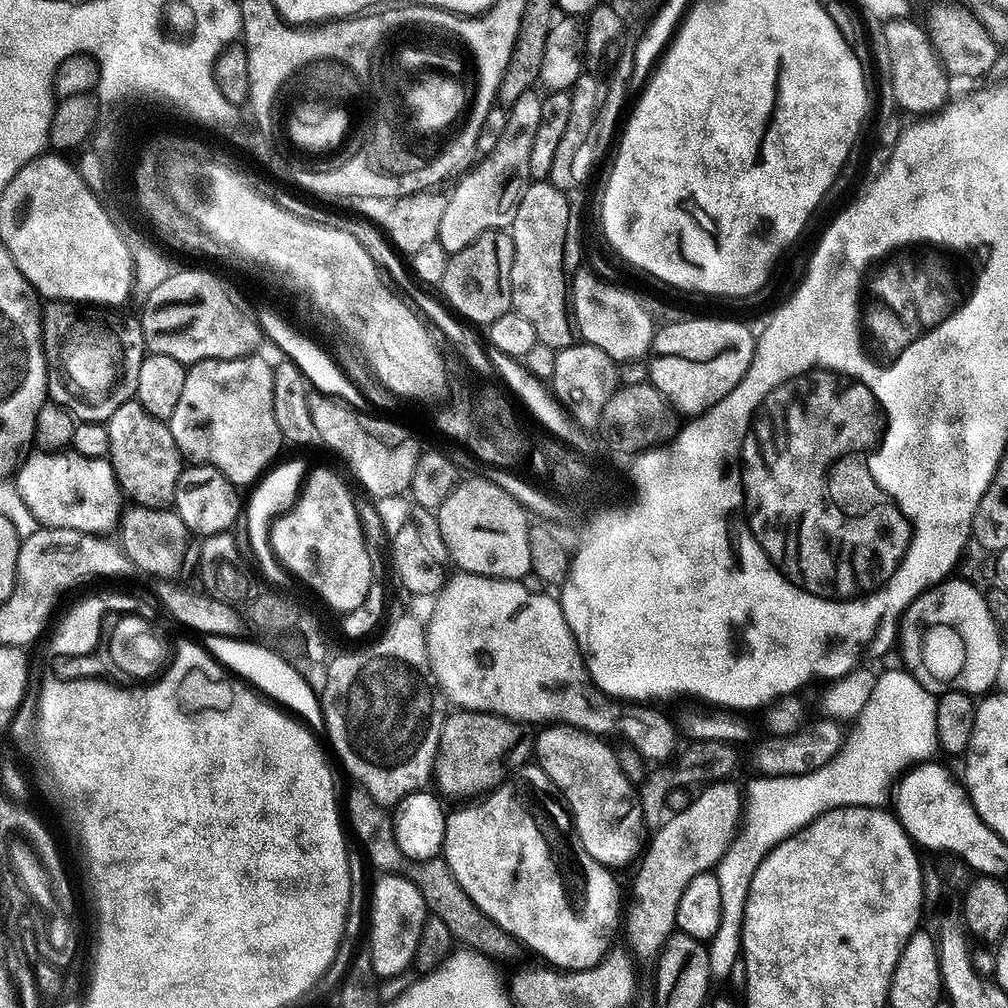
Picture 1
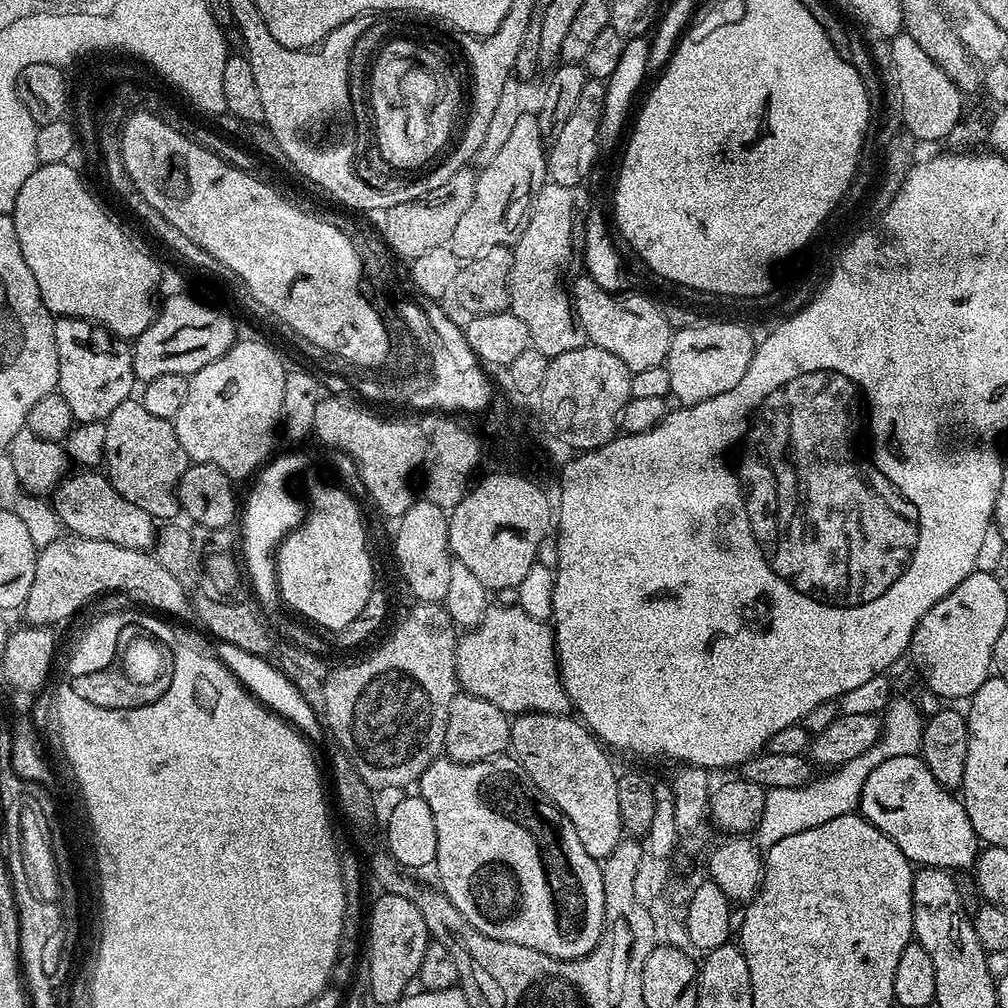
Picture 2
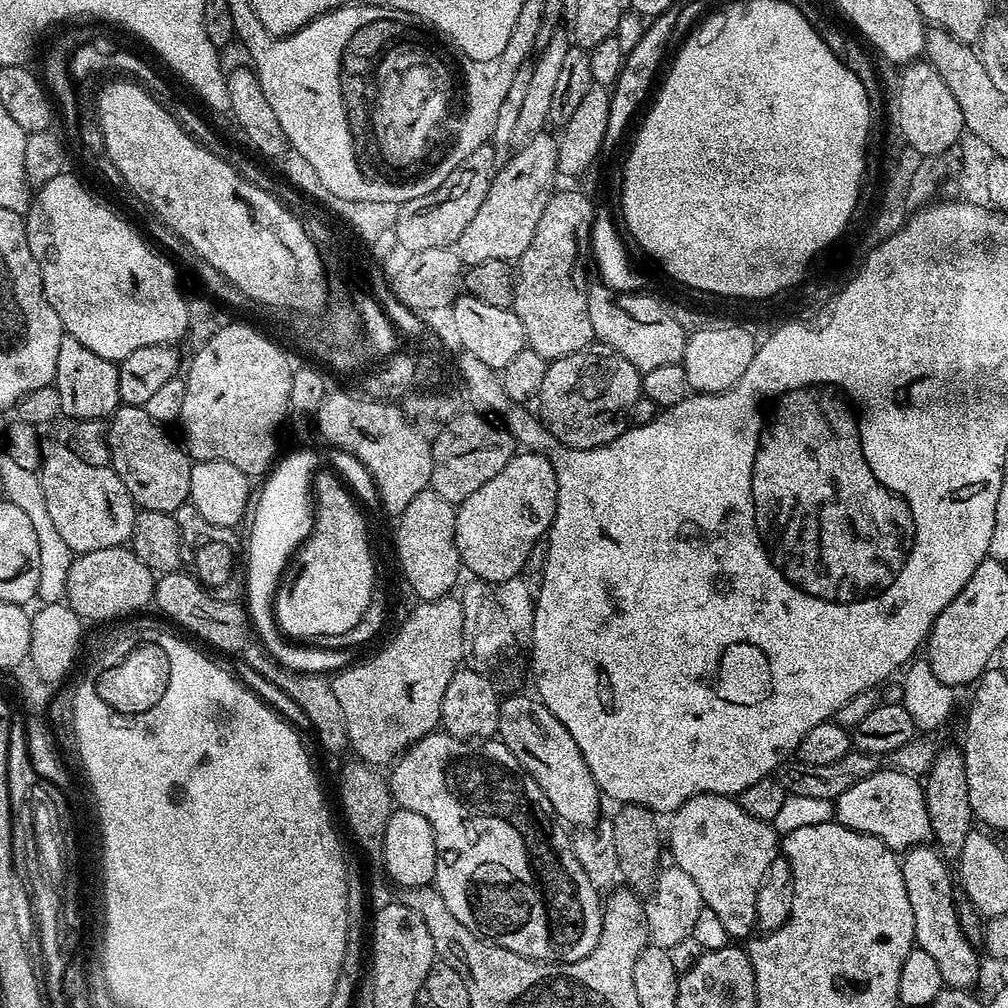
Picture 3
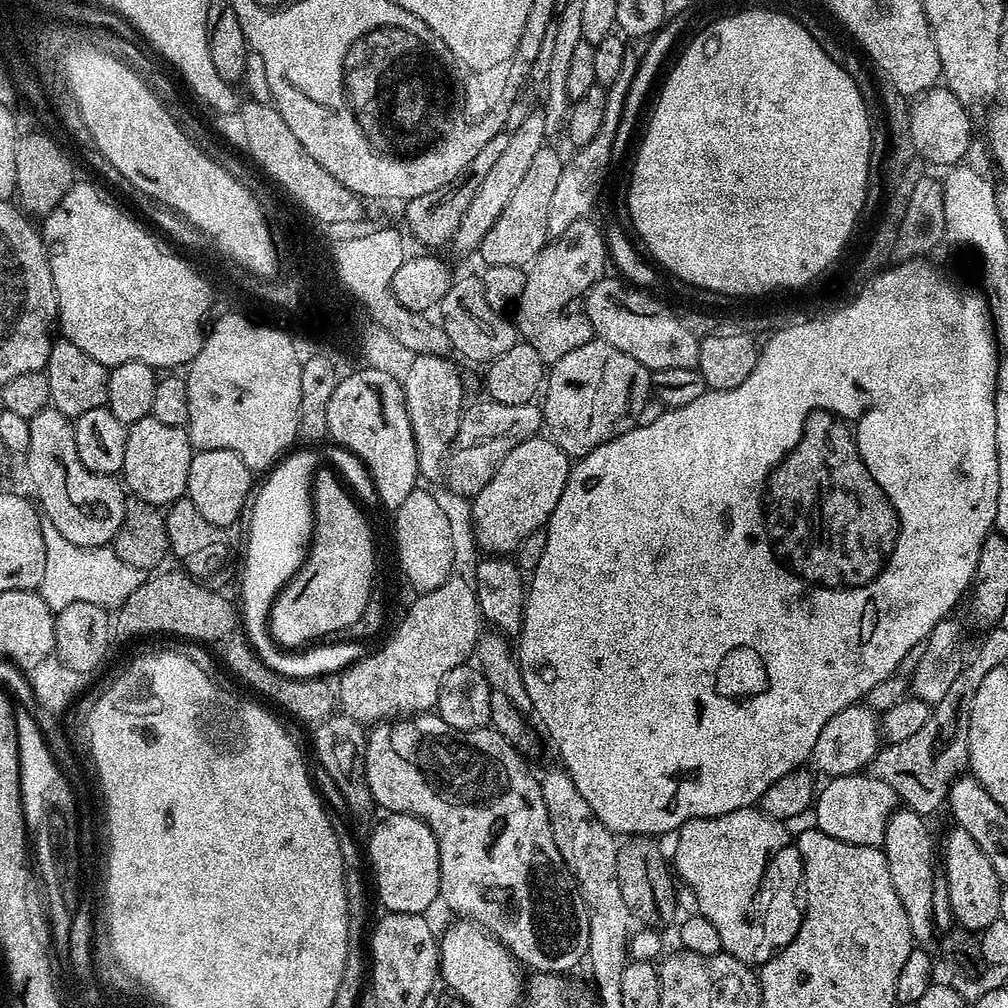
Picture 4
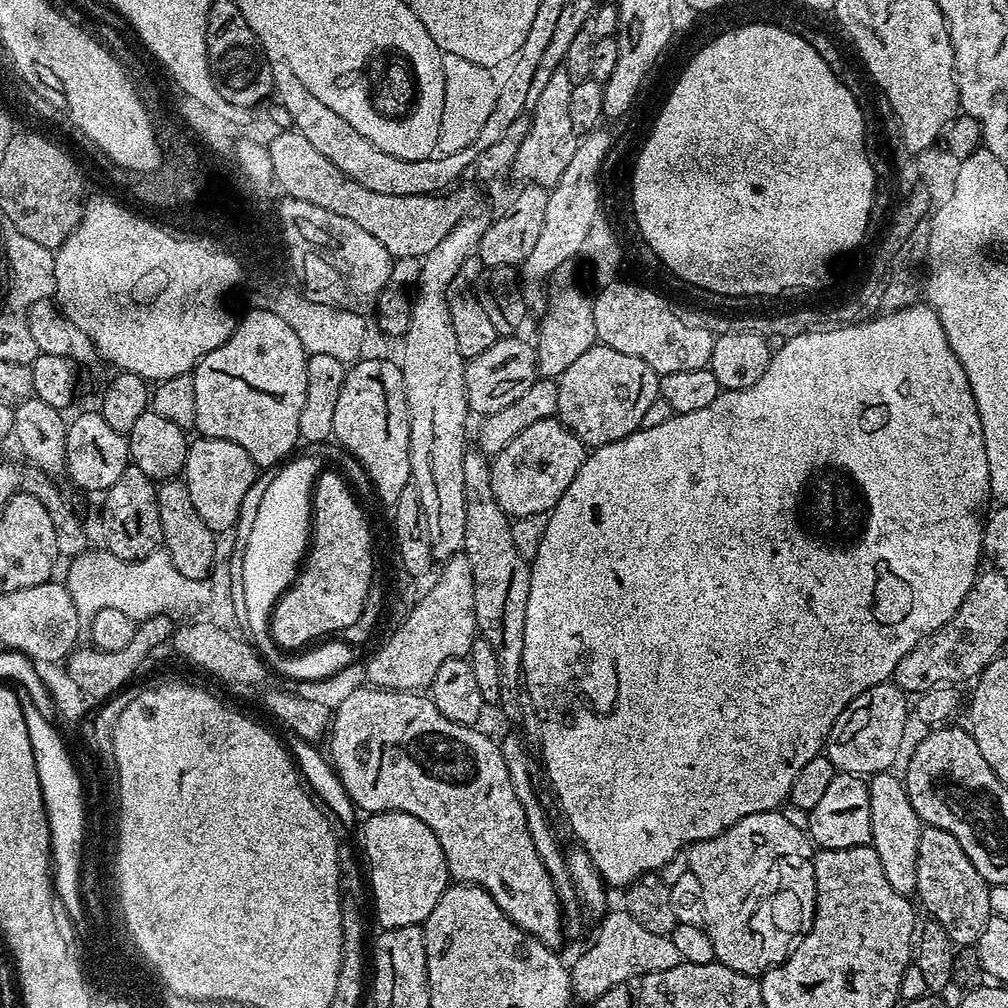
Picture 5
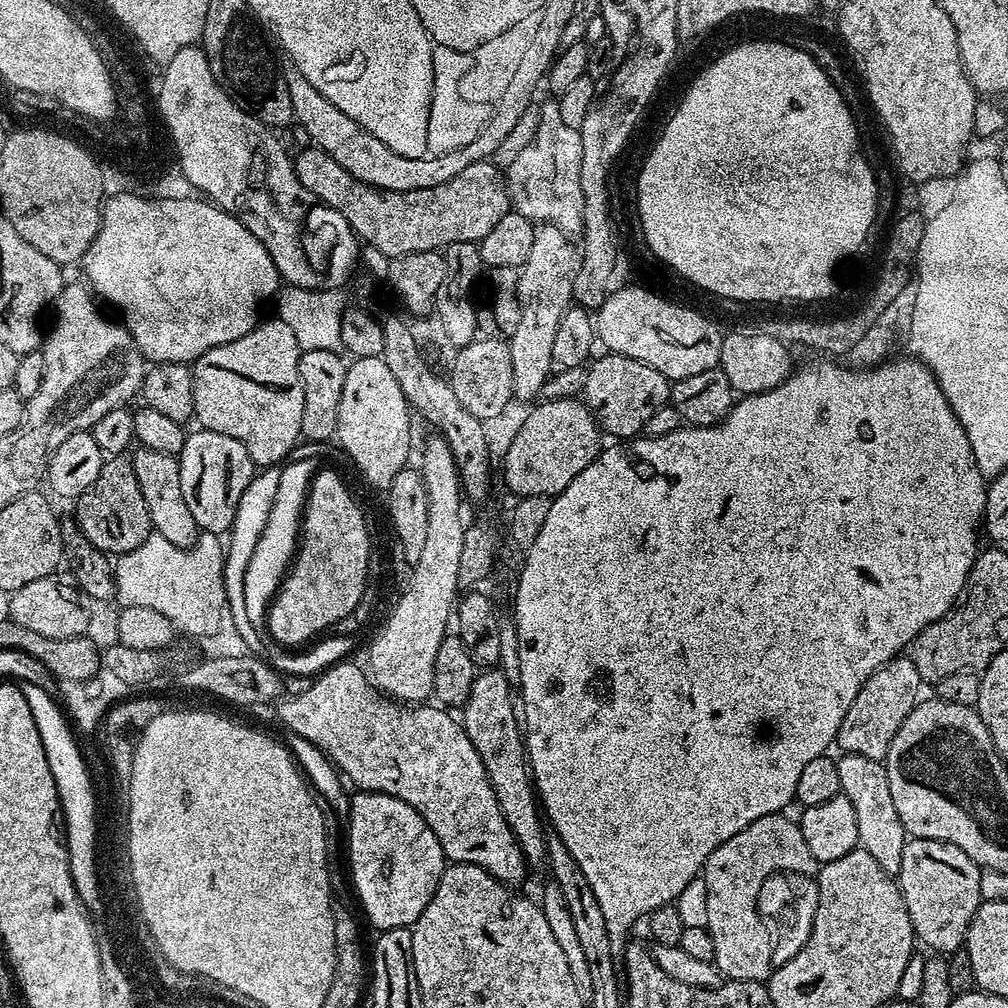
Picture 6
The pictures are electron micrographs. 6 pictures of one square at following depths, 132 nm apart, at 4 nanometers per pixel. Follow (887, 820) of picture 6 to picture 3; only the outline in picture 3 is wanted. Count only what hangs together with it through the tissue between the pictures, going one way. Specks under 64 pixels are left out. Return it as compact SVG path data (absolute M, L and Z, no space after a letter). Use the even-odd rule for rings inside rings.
M932 846L907 849L900 861L906 894L910 897L910 910L914 910L915 947L926 950L926 954L934 957L947 987L972 990L980 976L982 956L977 945L966 942L966 934L962 934L962 926L958 926L954 876L948 873L947 867L949 865L944 857Z

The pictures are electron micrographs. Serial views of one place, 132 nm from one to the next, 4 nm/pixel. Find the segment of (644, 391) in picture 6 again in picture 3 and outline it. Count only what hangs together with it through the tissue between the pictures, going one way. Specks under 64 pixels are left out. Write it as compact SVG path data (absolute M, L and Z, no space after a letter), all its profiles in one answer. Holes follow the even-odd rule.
M599 342L551 361L538 397L544 427L565 448L597 448L614 442L626 430L630 406L641 398L641 375L622 354Z

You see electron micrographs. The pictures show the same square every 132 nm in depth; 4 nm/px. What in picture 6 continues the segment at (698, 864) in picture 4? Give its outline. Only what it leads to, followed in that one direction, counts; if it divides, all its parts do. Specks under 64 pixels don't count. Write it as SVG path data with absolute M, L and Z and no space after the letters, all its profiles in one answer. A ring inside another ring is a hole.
M763 816L746 830L734 834L734 838L726 838L710 858L706 858L702 869L704 880L704 916L710 938L714 942L714 963L721 977L728 980L758 980L767 981L774 967L772 963L772 934L767 924L760 919L758 910L758 894L766 882L776 872L802 872L812 874L818 865L814 854L806 847L806 838L802 838L800 825L775 816Z

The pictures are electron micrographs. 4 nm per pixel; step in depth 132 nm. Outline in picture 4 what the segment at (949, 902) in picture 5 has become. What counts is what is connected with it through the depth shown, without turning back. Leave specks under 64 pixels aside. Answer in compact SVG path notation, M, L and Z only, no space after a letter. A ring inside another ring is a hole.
M953 827L951 831L944 844L944 856L942 852L942 876L948 887L953 918L959 927L979 934L990 926L990 922L1000 919L1002 885L994 866L990 866L990 858L986 858L978 842L974 842L966 830Z

